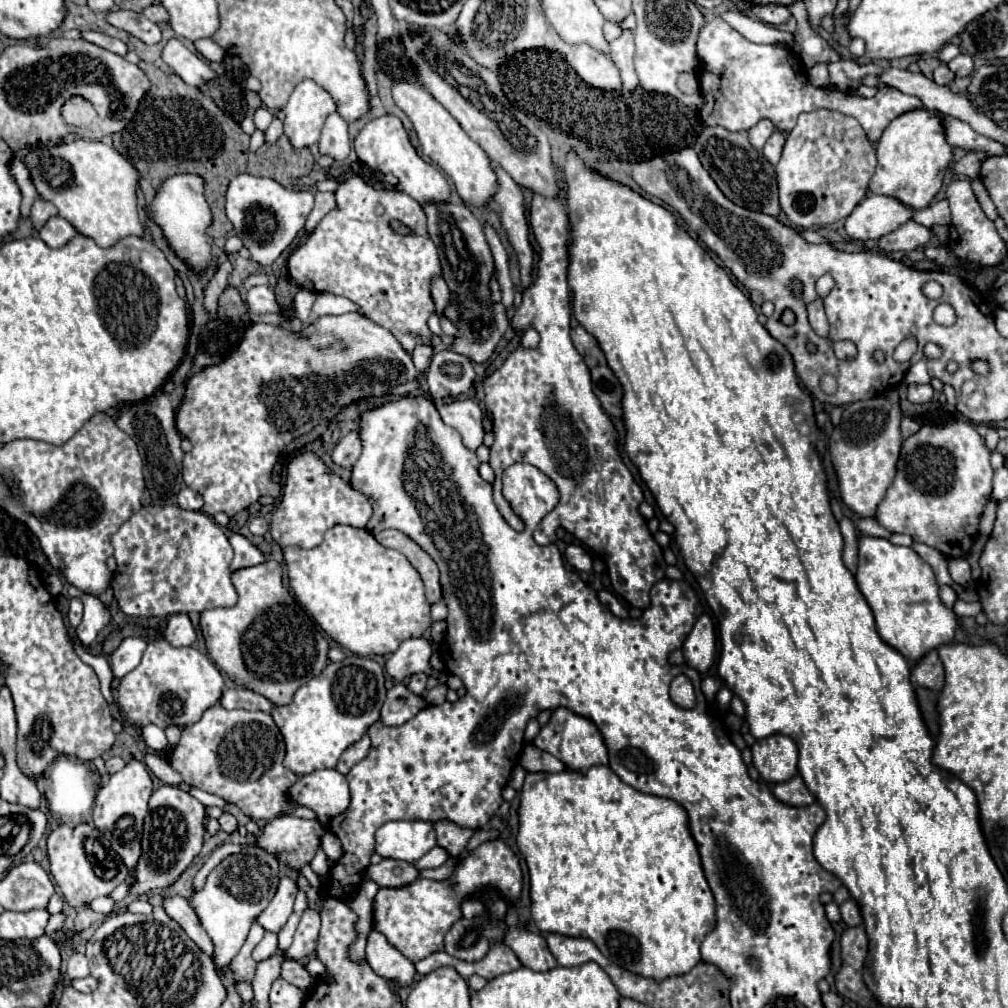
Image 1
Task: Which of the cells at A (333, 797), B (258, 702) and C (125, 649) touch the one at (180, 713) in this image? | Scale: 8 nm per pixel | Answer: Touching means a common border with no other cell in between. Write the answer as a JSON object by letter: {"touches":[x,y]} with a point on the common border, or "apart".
{"A":"apart","B":{"touches":[222,695]},"C":{"touches":[135,666]}}

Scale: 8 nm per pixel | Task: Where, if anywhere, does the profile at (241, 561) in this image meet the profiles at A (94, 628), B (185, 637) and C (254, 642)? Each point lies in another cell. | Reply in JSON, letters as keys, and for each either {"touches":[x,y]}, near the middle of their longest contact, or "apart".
{"A":"apart","B":"apart","C":{"touches":[248,566]}}

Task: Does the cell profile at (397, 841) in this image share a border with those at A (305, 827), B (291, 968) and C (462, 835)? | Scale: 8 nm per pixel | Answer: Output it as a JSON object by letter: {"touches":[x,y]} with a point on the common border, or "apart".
{"A":"apart","B":"apart","C":{"touches":[435,833]}}

